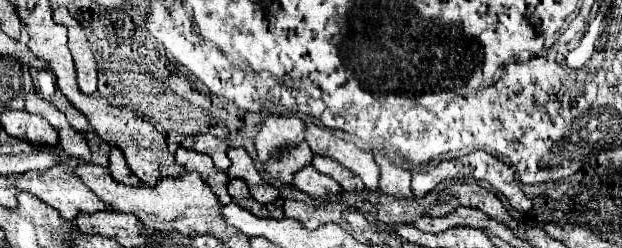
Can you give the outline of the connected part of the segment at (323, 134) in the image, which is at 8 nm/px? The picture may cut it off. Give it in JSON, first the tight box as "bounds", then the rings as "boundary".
{"bounds":[306,124,380,192],"boundary":[[[306,124],[306,142],[316,156],[326,156],[336,160],[338,164],[360,176],[368,190],[378,192],[380,172],[372,154],[358,150],[358,146],[354,146],[352,142],[338,138],[326,128],[320,128],[316,124]]]}

